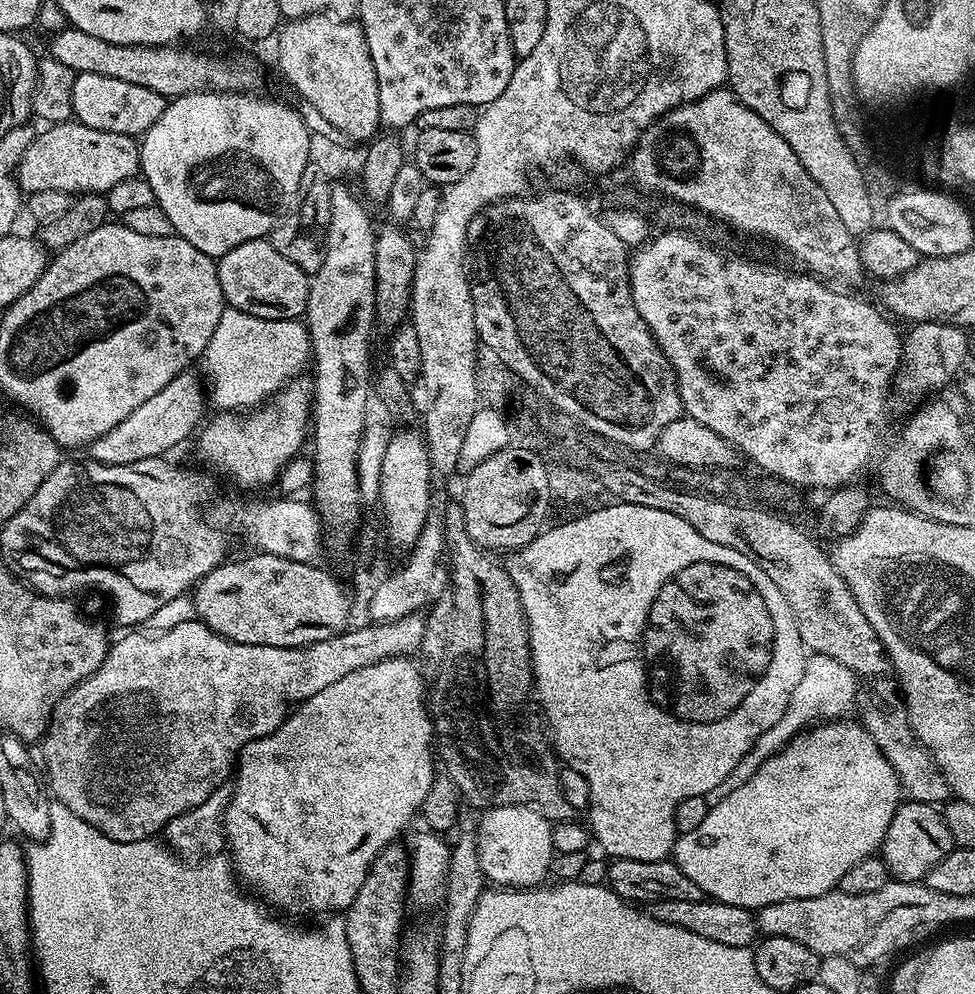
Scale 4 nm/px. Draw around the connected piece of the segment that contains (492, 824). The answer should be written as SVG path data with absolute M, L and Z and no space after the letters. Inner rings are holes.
M504 805L488 808L477 823L478 856L485 879L500 888L527 890L539 885L551 869L553 825L529 806Z

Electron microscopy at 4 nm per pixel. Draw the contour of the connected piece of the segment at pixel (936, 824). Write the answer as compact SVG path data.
M909 799L897 808L886 830L882 855L893 881L920 882L934 870L934 866L938 866L938 862L942 862L942 858L946 858L946 854L952 852L953 847L950 826L946 826L943 811L935 804Z

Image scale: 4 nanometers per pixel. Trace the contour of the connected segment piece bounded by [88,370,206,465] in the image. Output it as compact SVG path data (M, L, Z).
M192 370L179 372L173 380L166 382L166 386L162 386L162 390L158 390L158 394L154 394L154 398L142 402L142 406L138 406L134 414L126 414L126 418L122 418L122 422L118 422L114 430L106 430L102 438L89 445L89 457L95 463L125 465L142 461L143 458L167 455L168 451L180 445L192 431L193 435L205 419L206 384L197 376Z

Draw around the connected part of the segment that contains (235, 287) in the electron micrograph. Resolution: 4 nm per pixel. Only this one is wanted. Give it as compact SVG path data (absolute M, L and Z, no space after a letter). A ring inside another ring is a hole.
M261 238L234 246L234 250L216 260L216 273L225 305L242 310L242 314L267 320L300 320L307 313L309 273L282 258L274 250L271 239Z

